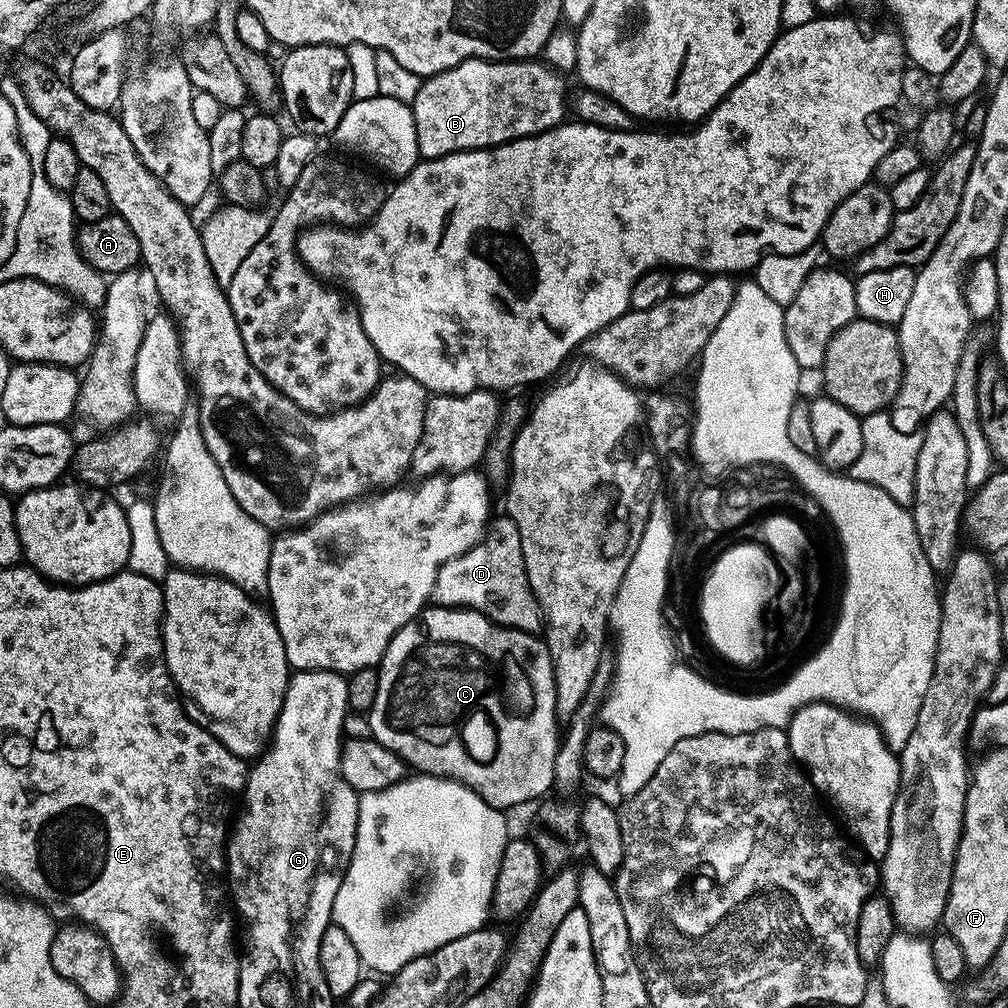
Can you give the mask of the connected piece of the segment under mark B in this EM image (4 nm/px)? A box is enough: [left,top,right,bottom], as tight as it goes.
[412,60,565,160]

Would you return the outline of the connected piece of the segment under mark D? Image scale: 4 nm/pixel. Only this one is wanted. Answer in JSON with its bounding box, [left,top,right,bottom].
[431,518,545,633]

